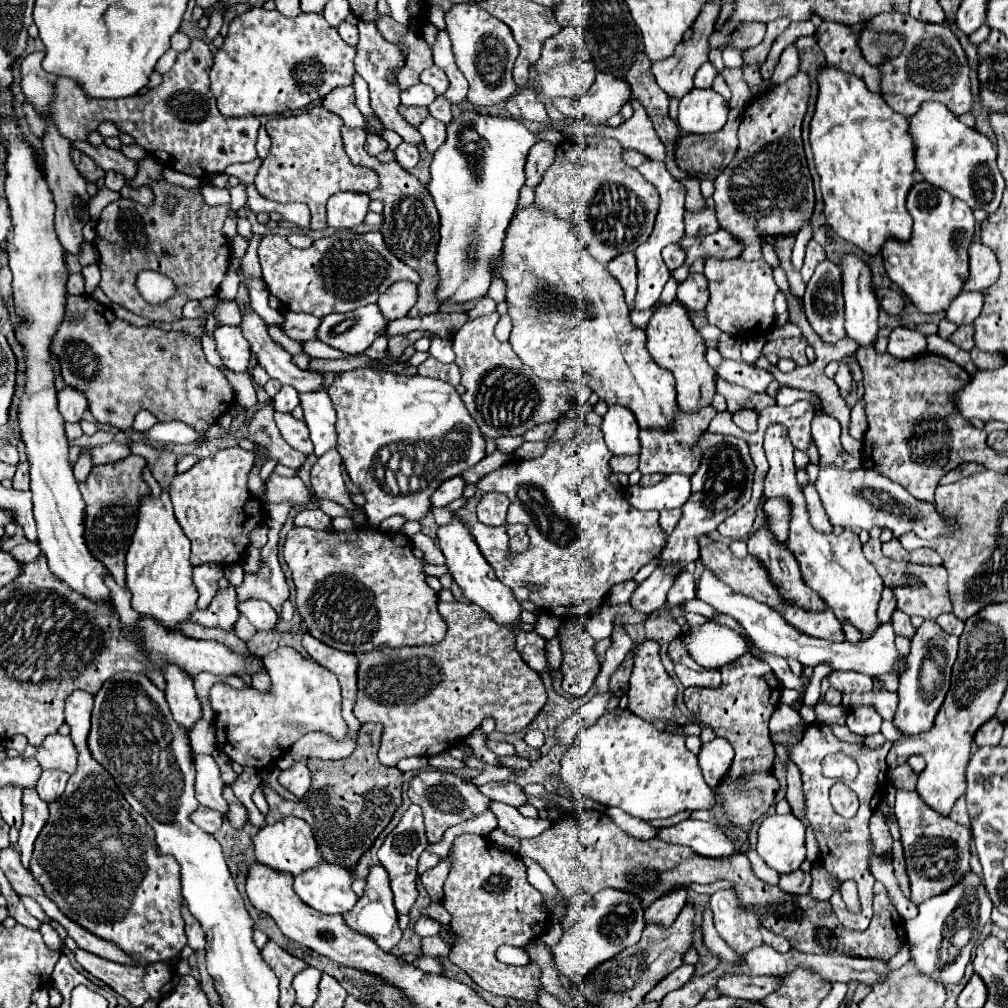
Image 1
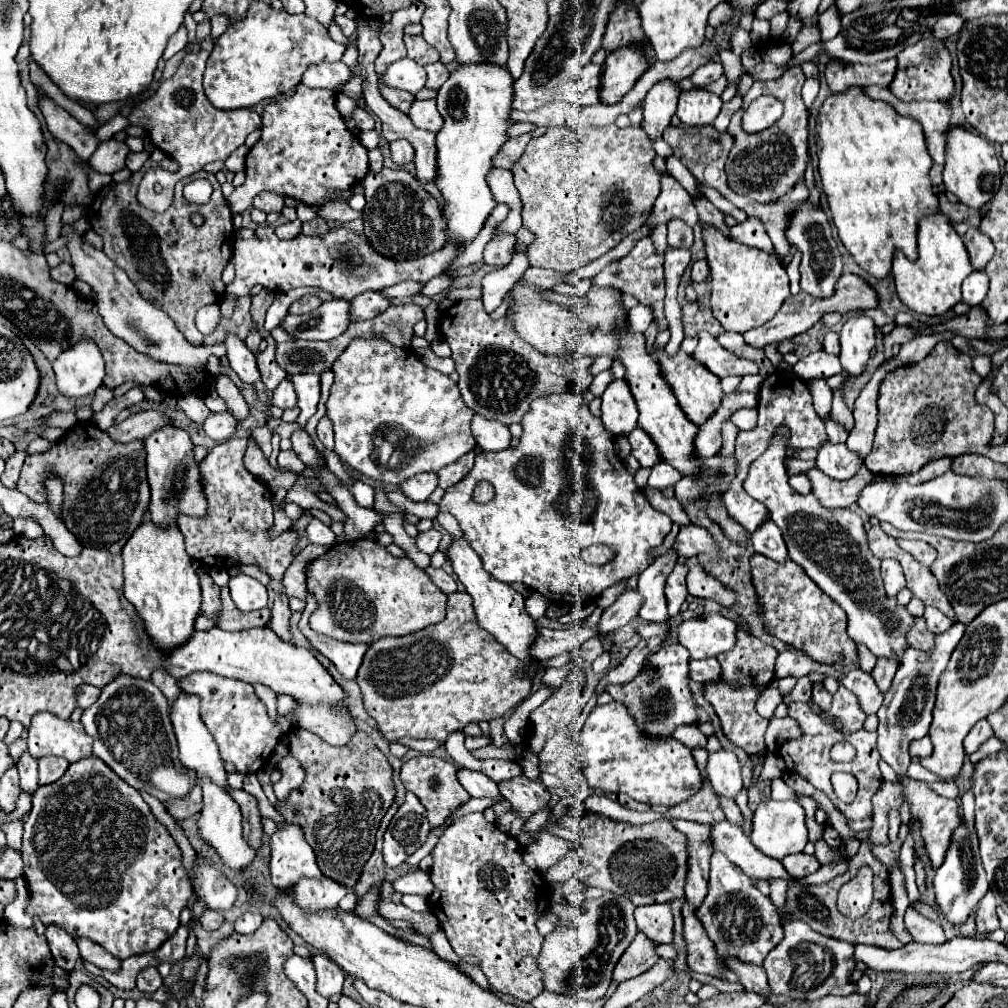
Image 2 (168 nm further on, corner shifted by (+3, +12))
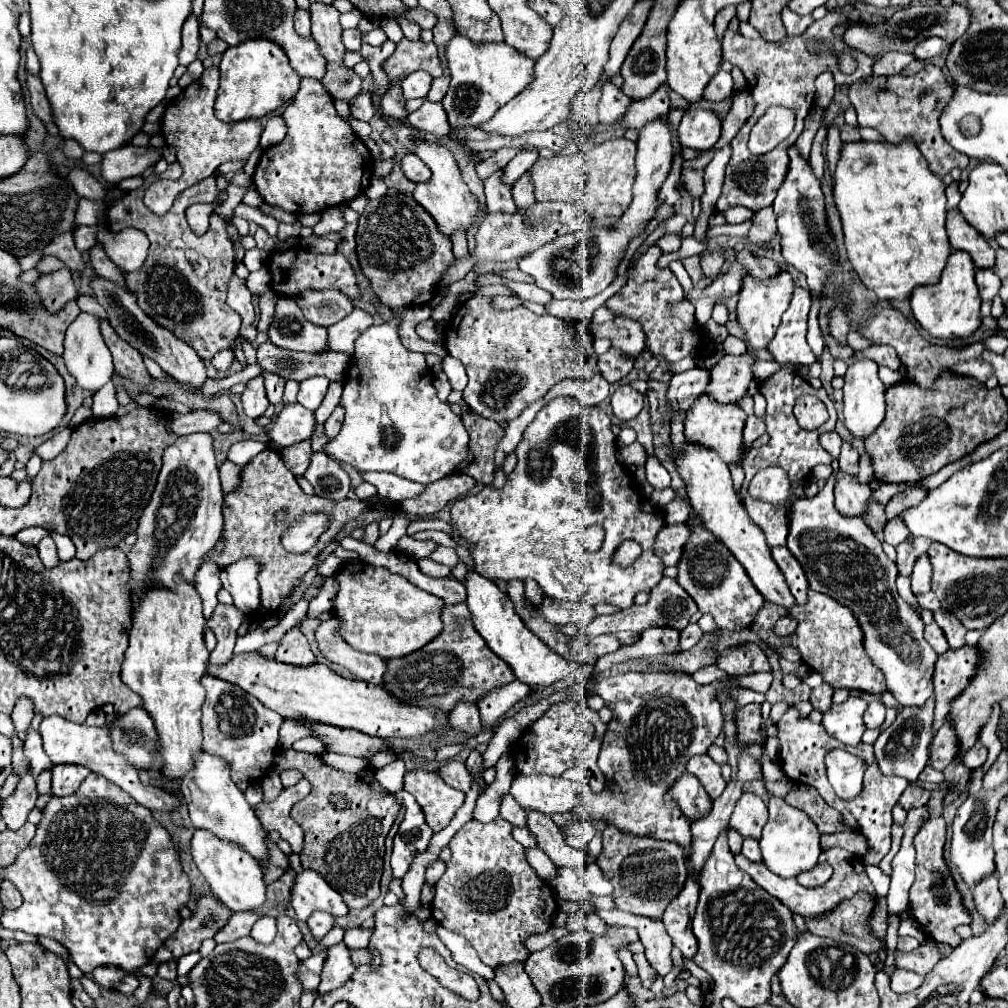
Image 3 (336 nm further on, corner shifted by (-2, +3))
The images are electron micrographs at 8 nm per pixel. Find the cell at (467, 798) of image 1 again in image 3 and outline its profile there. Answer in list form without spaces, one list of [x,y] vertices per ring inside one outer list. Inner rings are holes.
[[[422,768],[406,772],[404,790],[408,790],[416,798],[426,816],[426,824],[434,832],[444,830],[464,802],[462,792],[448,786],[436,772]]]

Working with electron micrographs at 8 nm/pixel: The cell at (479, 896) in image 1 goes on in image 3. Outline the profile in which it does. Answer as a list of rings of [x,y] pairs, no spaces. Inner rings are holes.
[[[500,816],[488,824],[470,820],[454,834],[454,838],[450,840],[450,848],[452,858],[448,860],[448,868],[444,876],[436,882],[436,896],[430,908],[432,918],[438,924],[462,934],[476,948],[480,960],[490,968],[498,968],[500,964],[510,964],[514,960],[526,960],[528,952],[522,942],[530,934],[540,934],[548,930],[554,912],[558,912],[558,904],[552,888],[528,864],[526,848],[512,838],[512,826]],[[472,882],[478,888],[476,900],[472,900],[472,894],[468,894]]]

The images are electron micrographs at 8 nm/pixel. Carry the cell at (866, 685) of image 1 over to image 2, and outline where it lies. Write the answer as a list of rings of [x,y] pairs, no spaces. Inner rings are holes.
[[[853,669],[853,671],[845,673],[841,683],[857,695],[861,709],[867,715],[877,713],[877,709],[881,707],[881,701],[883,701],[883,693],[877,689],[877,685],[869,673],[865,673],[863,669]]]

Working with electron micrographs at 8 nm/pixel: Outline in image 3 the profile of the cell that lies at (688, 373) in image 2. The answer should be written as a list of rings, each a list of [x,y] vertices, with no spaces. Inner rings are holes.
[[[702,394],[694,408],[686,412],[684,420],[684,434],[688,444],[698,444],[704,448],[710,448],[718,452],[718,456],[730,466],[730,464],[740,464],[742,456],[746,450],[742,448],[742,428],[746,424],[746,412],[738,404],[714,404],[706,394]]]

